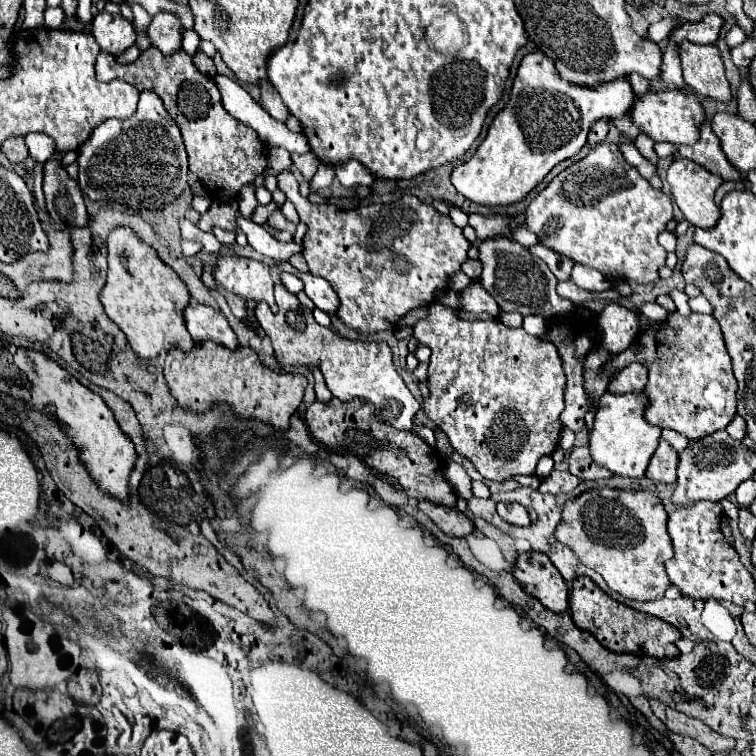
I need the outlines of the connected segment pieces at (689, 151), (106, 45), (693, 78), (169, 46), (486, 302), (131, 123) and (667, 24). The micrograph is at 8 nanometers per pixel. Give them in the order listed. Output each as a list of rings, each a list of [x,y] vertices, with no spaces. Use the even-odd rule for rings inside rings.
[[[703,122],[699,126],[699,140],[695,144],[691,144],[691,146],[679,146],[677,152],[679,152],[679,156],[683,156],[683,158],[687,158],[687,160],[691,160],[691,162],[707,168],[709,172],[721,176],[723,180],[733,180],[733,182],[743,180],[741,174],[725,158],[721,146],[719,146],[719,140],[711,132],[709,122]]]
[[[103,10],[93,18],[93,36],[101,50],[117,56],[135,44],[137,32],[133,24],[121,14],[111,16]]]
[[[683,40],[679,44],[679,54],[681,54],[685,84],[693,92],[715,98],[719,102],[731,100],[731,90],[725,78],[723,60],[715,46],[699,46],[689,40]]]
[[[171,12],[157,13],[152,18],[147,34],[153,46],[157,46],[163,54],[173,54],[181,48],[181,24]]]
[[[471,284],[465,290],[461,290],[461,304],[463,304],[463,310],[473,312],[473,314],[489,314],[495,318],[501,312],[493,296],[485,292],[483,286],[477,286],[477,284],[475,286]]]
[[[149,90],[141,92],[131,118],[105,120],[79,152],[79,186],[91,200],[119,202],[133,210],[159,210],[173,202],[187,186],[187,152],[179,126],[163,108],[161,98]]]
[[[659,20],[659,22],[655,22],[655,24],[649,26],[649,30],[647,30],[647,38],[653,40],[653,42],[661,42],[661,40],[667,38],[669,30],[675,28],[675,26],[677,26],[675,20]]]

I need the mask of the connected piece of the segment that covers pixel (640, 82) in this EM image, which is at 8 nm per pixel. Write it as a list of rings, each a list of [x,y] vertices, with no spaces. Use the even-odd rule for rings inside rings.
[[[637,72],[629,74],[629,82],[631,82],[631,86],[633,86],[635,96],[643,96],[645,92],[649,92],[649,80],[643,78],[641,74],[637,74]]]

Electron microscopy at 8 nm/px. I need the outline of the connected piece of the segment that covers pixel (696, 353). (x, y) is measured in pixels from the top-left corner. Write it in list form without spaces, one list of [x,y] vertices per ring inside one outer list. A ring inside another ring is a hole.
[[[679,312],[669,314],[663,330],[647,330],[637,338],[637,348],[611,356],[607,374],[617,374],[635,360],[643,362],[649,370],[645,388],[649,408],[645,418],[651,424],[671,428],[689,440],[699,440],[723,430],[733,420],[737,382],[731,372],[731,358],[725,350],[721,328],[713,316],[697,312],[687,318]]]

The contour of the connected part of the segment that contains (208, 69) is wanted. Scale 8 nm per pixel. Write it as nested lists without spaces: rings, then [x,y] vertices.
[[[198,51],[194,56],[192,56],[192,60],[201,73],[212,78],[217,75],[213,60],[203,52]]]

